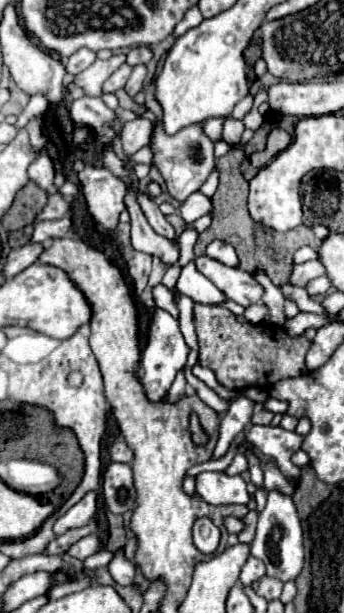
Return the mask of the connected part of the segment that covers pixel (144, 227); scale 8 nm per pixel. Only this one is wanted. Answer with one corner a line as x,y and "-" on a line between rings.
127,188
127,198
125,198
127,210
131,214
131,242
135,250
159,256
163,262
173,264
179,258
179,250
165,238
159,236
149,222
145,222
145,214
141,214
141,206
137,206
137,200
133,198
133,190

